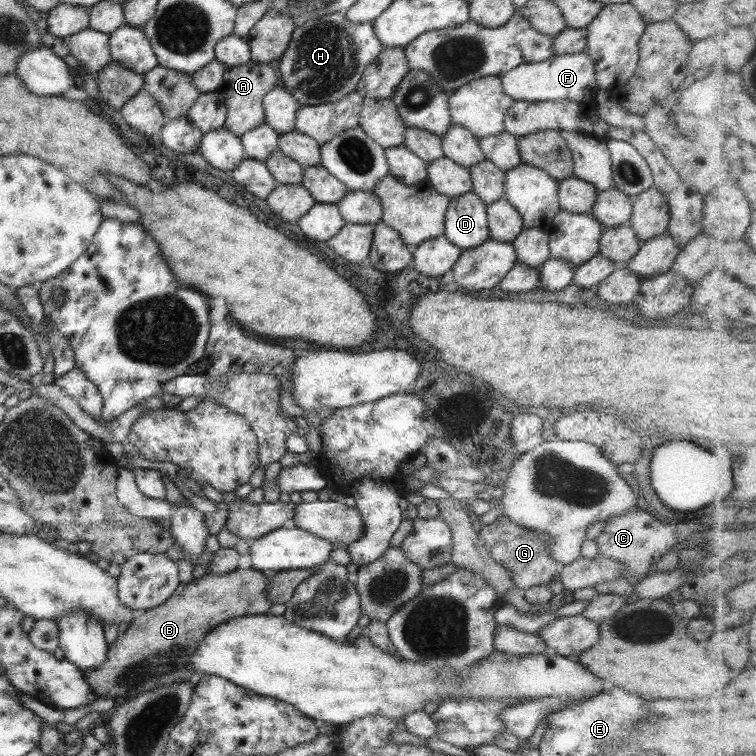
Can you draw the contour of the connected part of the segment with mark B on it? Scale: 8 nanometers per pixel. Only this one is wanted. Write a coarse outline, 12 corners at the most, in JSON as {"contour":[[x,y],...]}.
{"contour":[[253,568],[179,583],[82,672],[97,699],[183,670],[218,624],[266,614]]}

